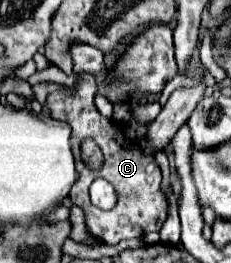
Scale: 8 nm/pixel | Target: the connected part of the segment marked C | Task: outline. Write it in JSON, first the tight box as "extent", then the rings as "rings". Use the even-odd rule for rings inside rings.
{"extent":[47,74,167,244],"rings":[[[81,74],[71,88],[61,88],[61,90],[51,92],[47,96],[47,104],[51,108],[53,118],[67,122],[73,130],[71,132],[71,148],[79,150],[81,138],[91,138],[99,144],[99,148],[103,150],[103,156],[105,156],[105,162],[99,168],[99,172],[91,172],[85,168],[85,164],[81,160],[79,162],[75,160],[75,168],[77,168],[79,178],[69,192],[69,200],[75,206],[83,208],[87,230],[99,242],[117,244],[123,238],[141,238],[149,232],[159,232],[165,218],[167,218],[167,200],[159,190],[161,170],[159,170],[155,158],[145,156],[139,148],[131,148],[127,138],[121,134],[123,130],[99,114],[99,110],[93,104],[95,92],[97,92],[95,76]],[[95,178],[105,178],[107,182],[111,182],[115,186],[119,200],[117,200],[117,206],[113,210],[101,210],[101,208],[91,204],[89,186]]]}

